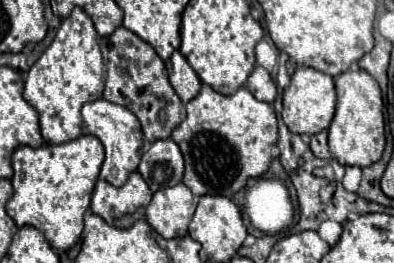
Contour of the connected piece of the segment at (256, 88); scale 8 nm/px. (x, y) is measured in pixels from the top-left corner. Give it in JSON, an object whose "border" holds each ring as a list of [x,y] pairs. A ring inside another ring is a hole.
{"border":[[[255,66],[255,70],[251,72],[245,86],[251,90],[251,94],[257,100],[263,100],[267,104],[273,104],[273,100],[277,96],[277,86],[275,86],[271,74],[263,66]]]}

